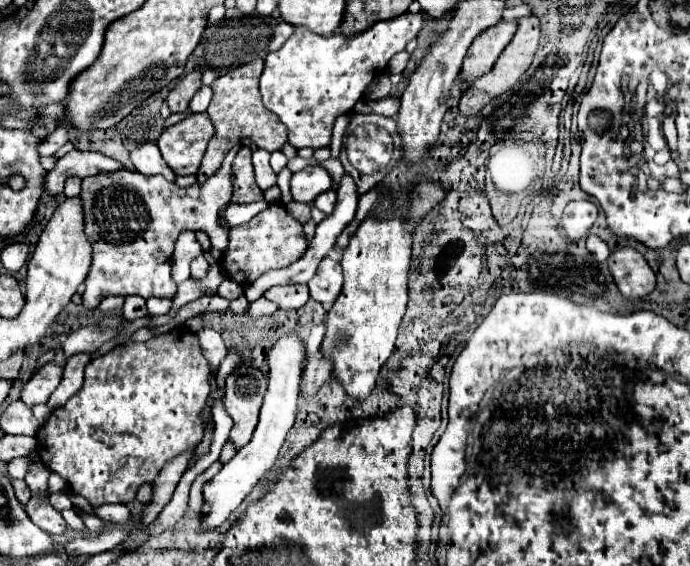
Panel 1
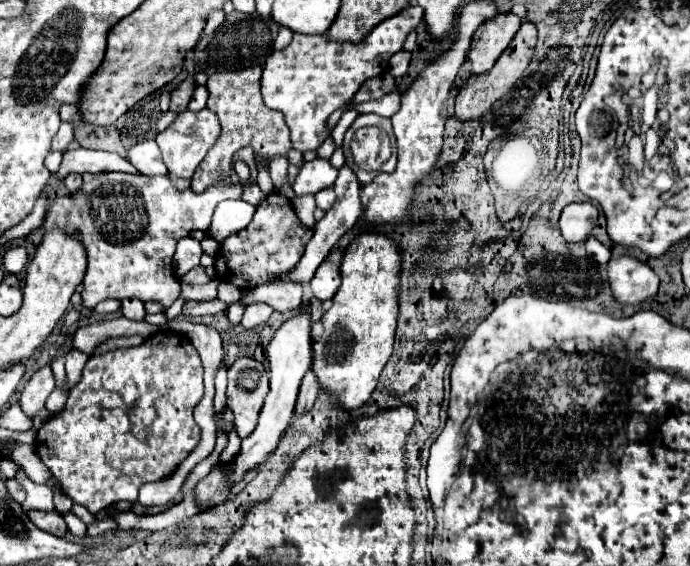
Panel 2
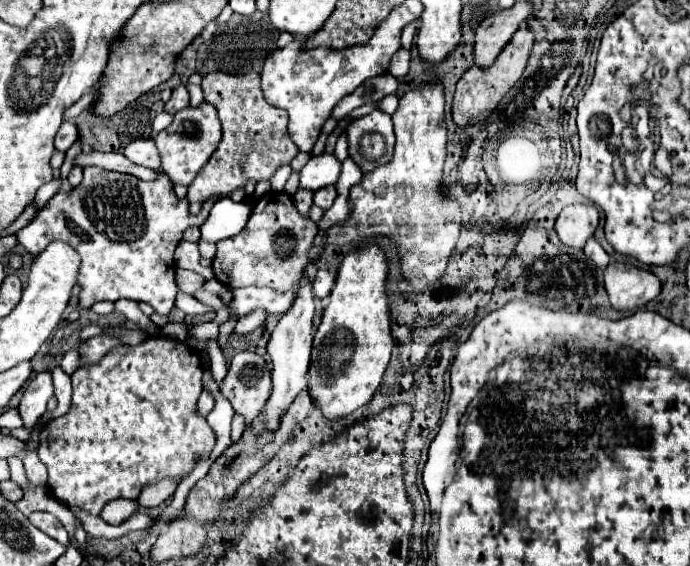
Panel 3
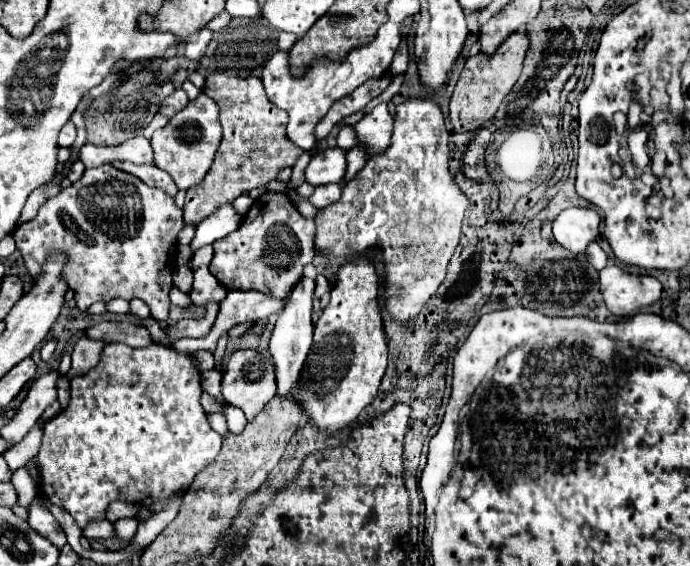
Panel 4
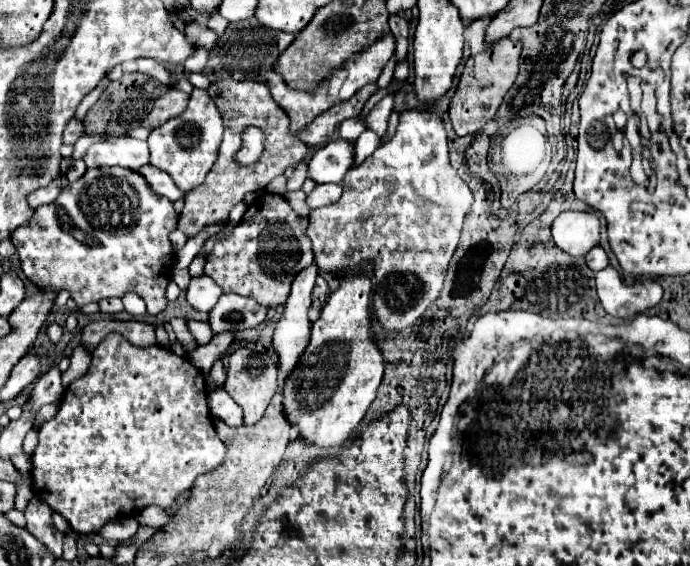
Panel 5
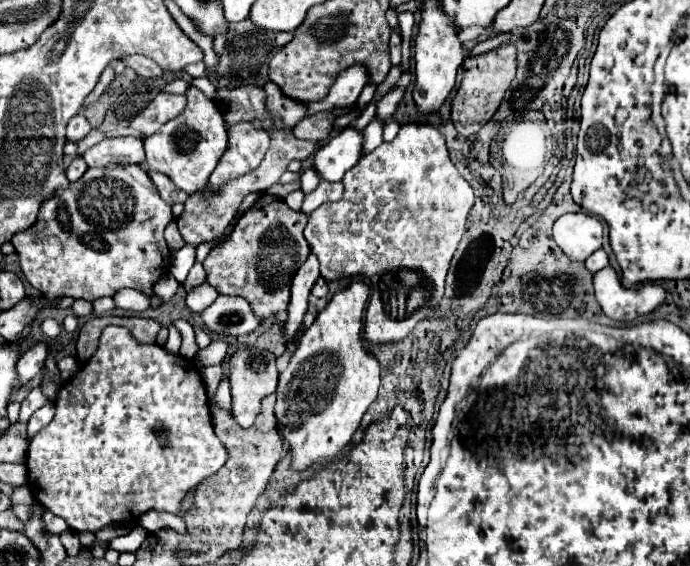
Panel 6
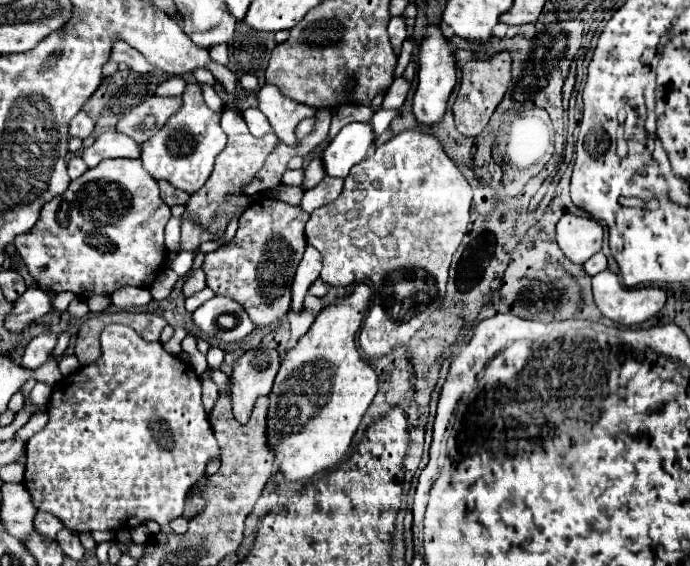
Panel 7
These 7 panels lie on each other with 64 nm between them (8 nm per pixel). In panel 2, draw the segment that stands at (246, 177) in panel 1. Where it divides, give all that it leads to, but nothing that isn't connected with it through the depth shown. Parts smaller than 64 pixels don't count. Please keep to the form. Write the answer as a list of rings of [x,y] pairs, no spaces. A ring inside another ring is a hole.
[[[250,182],[244,184],[244,196],[242,196],[242,200],[246,200],[246,202],[258,206],[264,198],[266,198],[266,196],[260,192],[260,188],[258,188],[256,184],[250,184]]]

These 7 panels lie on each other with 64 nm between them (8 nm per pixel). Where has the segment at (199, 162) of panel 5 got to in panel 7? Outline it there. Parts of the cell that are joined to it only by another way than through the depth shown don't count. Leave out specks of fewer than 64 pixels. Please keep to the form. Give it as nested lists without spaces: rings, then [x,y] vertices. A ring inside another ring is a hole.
[[[186,84],[182,102],[180,110],[168,118],[164,128],[142,144],[140,160],[156,180],[168,180],[174,188],[192,194],[204,186],[212,174],[216,156],[224,150],[228,140],[220,128],[220,116],[204,104],[200,84]]]

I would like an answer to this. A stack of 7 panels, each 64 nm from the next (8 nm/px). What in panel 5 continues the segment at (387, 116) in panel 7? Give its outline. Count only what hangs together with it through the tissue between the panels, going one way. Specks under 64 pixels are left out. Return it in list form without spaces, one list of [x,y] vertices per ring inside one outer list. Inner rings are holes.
[[[366,128],[366,130],[360,134],[360,138],[356,140],[356,162],[354,162],[354,166],[362,164],[378,146],[380,146],[378,134],[374,134],[370,128]]]

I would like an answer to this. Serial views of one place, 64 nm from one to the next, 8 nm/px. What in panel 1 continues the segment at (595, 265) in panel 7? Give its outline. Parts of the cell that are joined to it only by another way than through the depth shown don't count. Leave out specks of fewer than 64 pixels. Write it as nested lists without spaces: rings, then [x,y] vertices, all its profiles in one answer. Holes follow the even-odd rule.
[[[590,234],[588,236],[588,240],[586,240],[586,248],[594,254],[594,258],[602,264],[602,262],[606,262],[608,260],[608,256],[610,256],[610,250],[608,250],[608,246],[598,238],[598,236],[594,236],[594,234]]]

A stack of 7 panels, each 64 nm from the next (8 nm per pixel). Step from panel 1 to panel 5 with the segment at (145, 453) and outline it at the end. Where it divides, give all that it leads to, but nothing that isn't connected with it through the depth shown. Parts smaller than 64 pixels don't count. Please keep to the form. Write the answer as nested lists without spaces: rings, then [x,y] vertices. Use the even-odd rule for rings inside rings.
[[[110,332],[98,344],[98,348],[92,352],[92,364],[88,368],[88,372],[84,376],[80,376],[78,380],[74,380],[64,390],[64,396],[58,404],[58,414],[50,422],[46,422],[38,428],[38,446],[34,448],[34,452],[30,456],[32,458],[32,470],[30,470],[32,492],[34,492],[34,496],[42,494],[40,500],[44,500],[56,514],[64,516],[74,532],[98,532],[112,518],[136,516],[146,506],[160,506],[160,508],[166,508],[166,510],[168,508],[174,510],[176,498],[182,496],[184,492],[188,492],[198,476],[204,476],[204,474],[216,470],[224,462],[224,456],[226,456],[224,442],[218,438],[218,434],[214,430],[212,416],[210,416],[210,410],[208,410],[208,404],[206,404],[204,374],[200,370],[196,370],[188,358],[176,356],[168,348],[162,348],[162,346],[156,346],[156,344],[146,346],[146,348],[138,348],[138,346],[128,344],[128,340],[124,340],[124,336],[120,336],[118,332]]]

